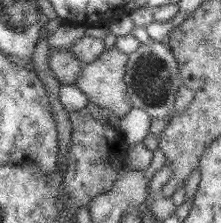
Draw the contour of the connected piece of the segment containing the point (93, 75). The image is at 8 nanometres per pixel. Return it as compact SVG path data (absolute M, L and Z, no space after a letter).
M119 48L106 49L99 57L82 66L74 83L89 101L109 108L119 118L132 108L124 82L127 60L128 55Z

